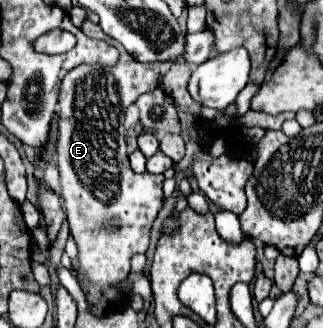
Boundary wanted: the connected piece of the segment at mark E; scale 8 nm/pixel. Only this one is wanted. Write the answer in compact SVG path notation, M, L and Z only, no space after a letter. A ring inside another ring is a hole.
M88 18L82 24L82 32L106 40L120 52L120 60L114 68L72 68L62 80L58 98L58 168L70 232L78 246L80 270L76 272L76 278L86 294L88 306L94 308L104 294L116 294L116 298L120 298L120 292L114 292L112 288L128 276L132 256L148 250L152 224L164 204L164 176L148 172L134 174L128 164L124 138L126 108L140 94L160 86L162 64L142 64L134 60L120 48L120 44L116 44L116 40L104 36L102 28ZM108 222L114 222L114 226L106 228Z

